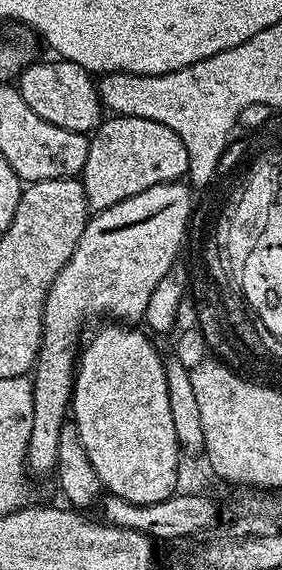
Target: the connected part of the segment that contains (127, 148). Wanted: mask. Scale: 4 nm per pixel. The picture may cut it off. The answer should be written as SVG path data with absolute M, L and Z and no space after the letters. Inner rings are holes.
M114 115L103 120L90 137L88 159L80 180L86 202L91 210L97 211L116 207L116 203L132 195L140 195L140 191L148 191L148 187L185 178L189 172L188 147L184 147L180 135L176 135L172 127L164 127L164 123L143 117Z

